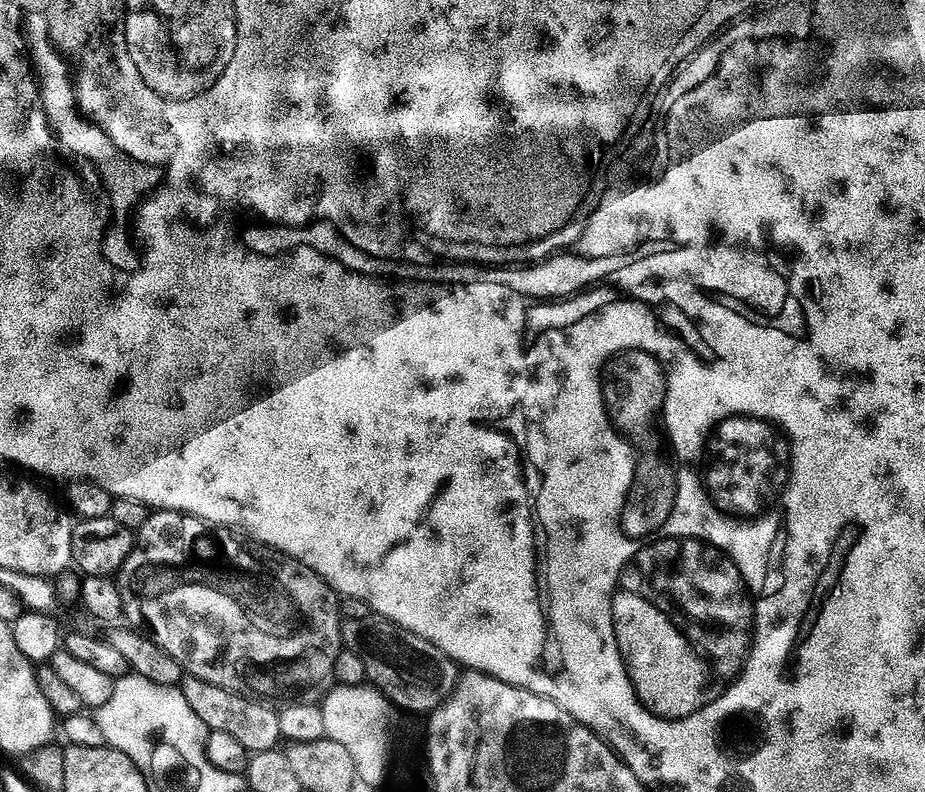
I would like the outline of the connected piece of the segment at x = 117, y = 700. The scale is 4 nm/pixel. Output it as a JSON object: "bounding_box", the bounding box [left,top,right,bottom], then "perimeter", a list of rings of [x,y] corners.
{"bounding_box":[94,674,206,771],"perimeter":[[[121,674],[115,677],[110,699],[102,702],[102,706],[95,709],[94,715],[104,735],[105,744],[110,748],[122,750],[122,754],[126,754],[130,762],[134,762],[134,746],[138,744],[140,762],[136,760],[134,766],[138,766],[139,771],[144,768],[142,762],[146,762],[146,756],[142,756],[146,748],[142,748],[140,742],[148,740],[148,732],[178,730],[176,722],[188,722],[186,730],[206,730],[202,720],[194,714],[194,710],[190,710],[190,702],[186,702],[179,687],[154,684],[135,674]]]}

